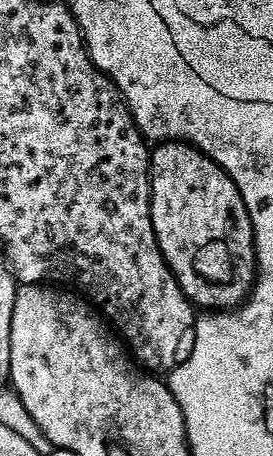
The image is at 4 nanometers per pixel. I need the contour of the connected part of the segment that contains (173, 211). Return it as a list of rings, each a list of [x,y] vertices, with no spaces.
[[[180,141],[156,144],[149,156],[149,208],[155,237],[175,281],[197,309],[232,309],[245,302],[257,277],[253,226],[241,191],[227,174],[198,147]]]

